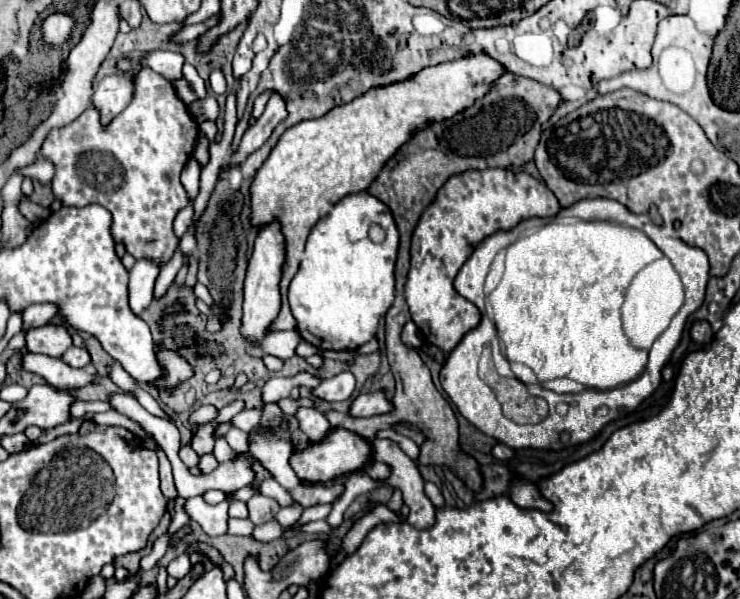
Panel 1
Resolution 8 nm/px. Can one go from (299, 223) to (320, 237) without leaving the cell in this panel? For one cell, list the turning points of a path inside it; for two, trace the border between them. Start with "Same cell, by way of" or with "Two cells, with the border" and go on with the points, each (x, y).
Two cells, with the border (290, 283), (296, 276), (300, 263), (303, 261), (305, 244), (312, 229), (330, 213), (333, 206), (340, 202), (340, 199), (352, 193)

